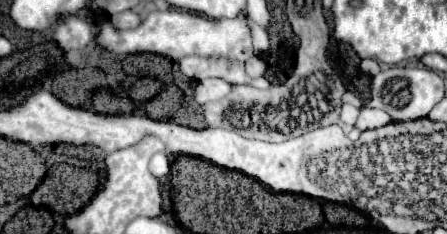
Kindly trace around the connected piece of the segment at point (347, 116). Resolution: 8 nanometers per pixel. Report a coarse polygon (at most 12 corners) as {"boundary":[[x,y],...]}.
{"boundary":[[341,105],[341,121],[353,125],[359,109],[349,105]]}

